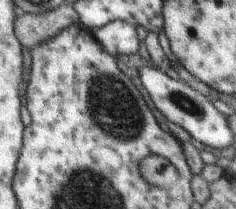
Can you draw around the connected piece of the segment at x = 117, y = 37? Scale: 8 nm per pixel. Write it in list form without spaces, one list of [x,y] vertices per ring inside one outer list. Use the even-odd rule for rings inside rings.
[[[114,20],[99,28],[88,28],[97,44],[114,59],[120,55],[134,55],[140,49],[140,39],[135,27],[124,20]]]

